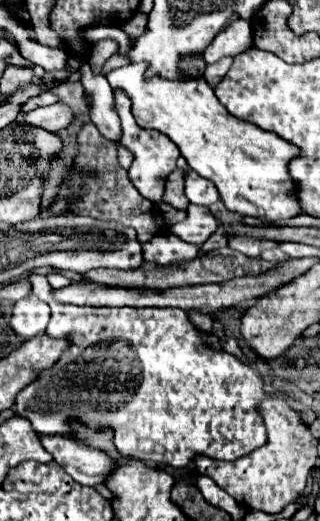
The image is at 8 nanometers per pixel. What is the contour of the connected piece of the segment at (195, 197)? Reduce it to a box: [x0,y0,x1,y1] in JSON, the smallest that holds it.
[184,169,220,205]

